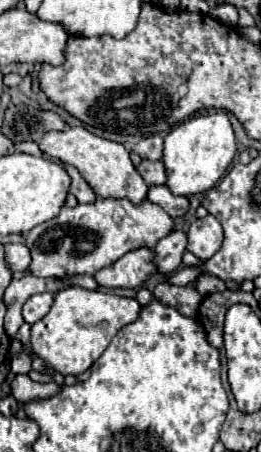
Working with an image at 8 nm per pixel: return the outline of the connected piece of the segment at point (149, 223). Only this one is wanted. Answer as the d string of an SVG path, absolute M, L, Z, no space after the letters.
M95 199L93 203L83 203L77 207L61 207L61 213L37 227L33 227L25 235L25 247L31 253L31 263L27 271L35 277L65 277L65 275L95 275L99 269L113 265L127 251L139 247L155 247L159 239L169 235L173 229L173 219L155 203L143 201L141 205L133 205L127 199Z

